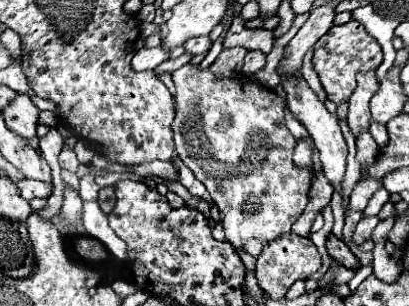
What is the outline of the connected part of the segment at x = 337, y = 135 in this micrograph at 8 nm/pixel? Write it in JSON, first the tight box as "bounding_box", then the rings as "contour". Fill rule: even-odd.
{"bounding_box":[283,77,347,191],"contour":[[[289,77],[283,83],[283,89],[287,93],[287,107],[289,111],[293,113],[293,117],[307,129],[307,133],[313,137],[315,141],[315,147],[319,149],[319,155],[321,155],[321,163],[323,163],[323,173],[325,177],[333,183],[333,187],[337,191],[341,191],[341,181],[343,181],[343,175],[345,175],[345,159],[347,159],[347,145],[345,145],[345,139],[341,135],[341,129],[339,129],[339,119],[335,113],[329,113],[327,107],[319,101],[319,97],[315,95],[315,91],[309,87],[309,83],[303,79],[303,77]]]}

